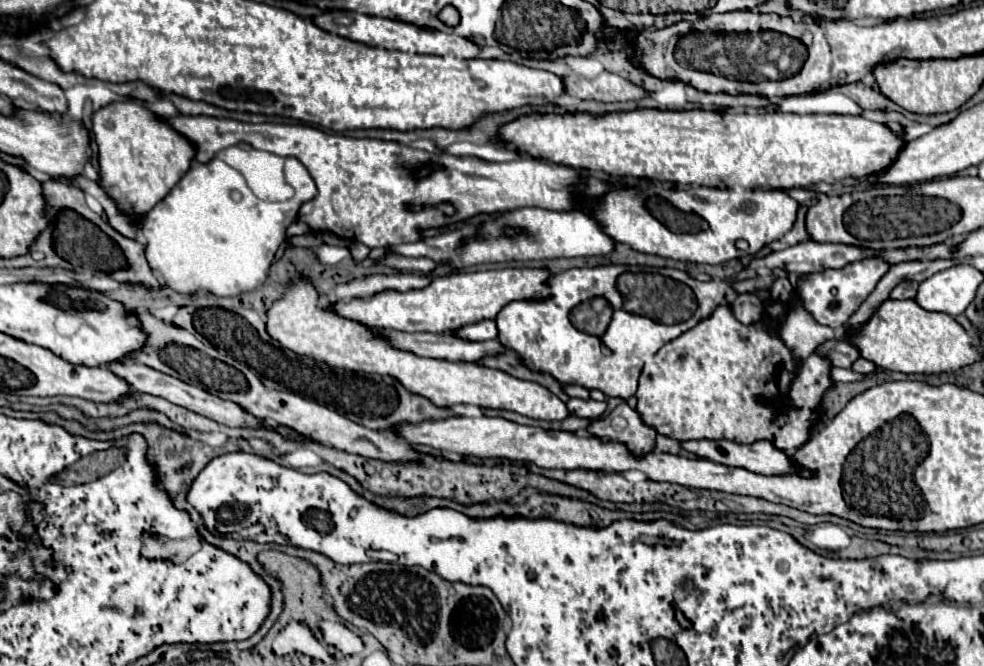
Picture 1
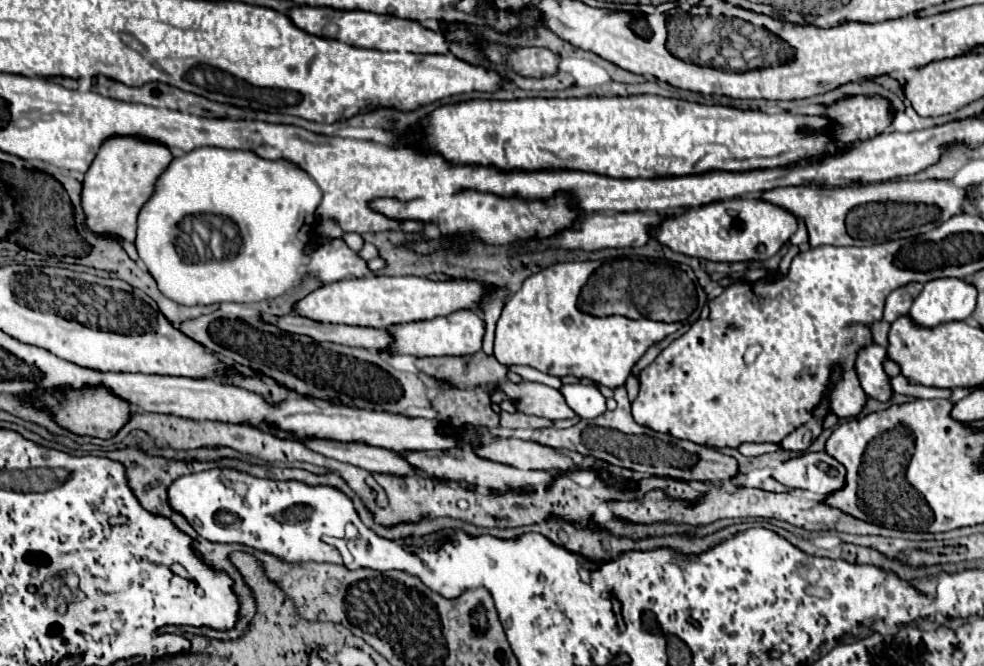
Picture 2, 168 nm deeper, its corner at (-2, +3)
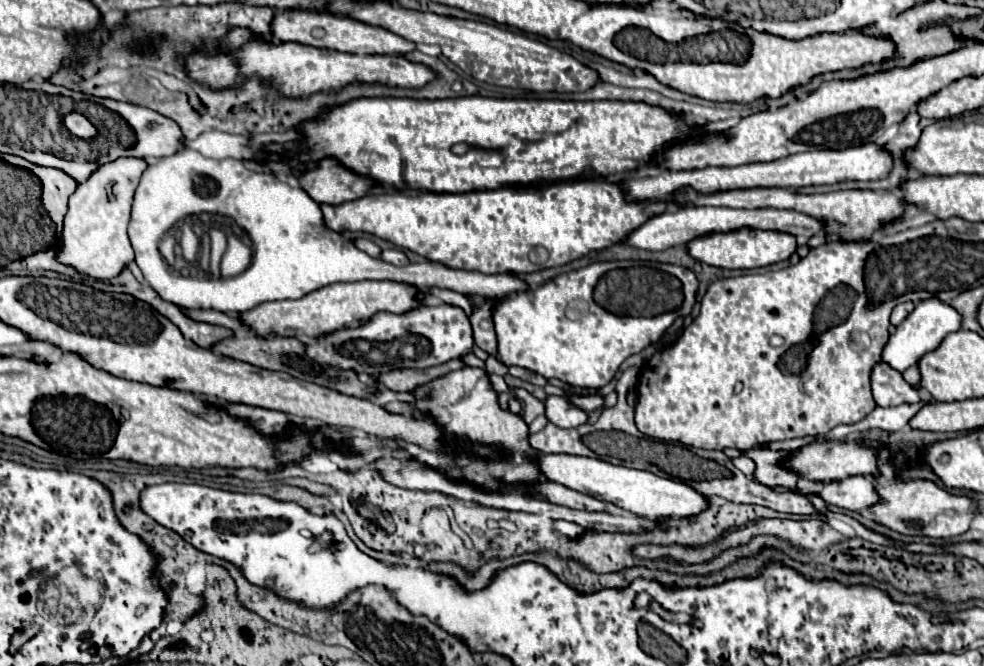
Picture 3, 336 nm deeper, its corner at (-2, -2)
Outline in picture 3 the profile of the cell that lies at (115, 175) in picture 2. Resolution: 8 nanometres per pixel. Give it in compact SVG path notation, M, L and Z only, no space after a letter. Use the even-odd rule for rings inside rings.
M117 158L99 166L83 184L77 186L77 190L69 198L69 212L63 226L63 244L57 250L57 260L61 264L69 264L77 268L77 272L93 276L97 280L109 280L133 260L127 224L133 194L145 170L147 162L143 158ZM109 184L113 198L107 192Z

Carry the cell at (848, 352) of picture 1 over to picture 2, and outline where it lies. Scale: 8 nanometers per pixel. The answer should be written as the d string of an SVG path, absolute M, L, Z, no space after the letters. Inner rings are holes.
M869 345L865 349L859 351L857 355L857 375L861 381L863 391L881 401L881 403L889 403L893 397L893 389L891 389L891 379L883 369L883 361L887 359L887 349L881 345Z

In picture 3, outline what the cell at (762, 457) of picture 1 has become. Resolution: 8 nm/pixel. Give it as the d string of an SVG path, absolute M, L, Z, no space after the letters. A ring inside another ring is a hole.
M849 476L845 480L833 480L833 482L821 482L819 496L833 506L863 512L869 504L877 500L873 480L867 476Z

